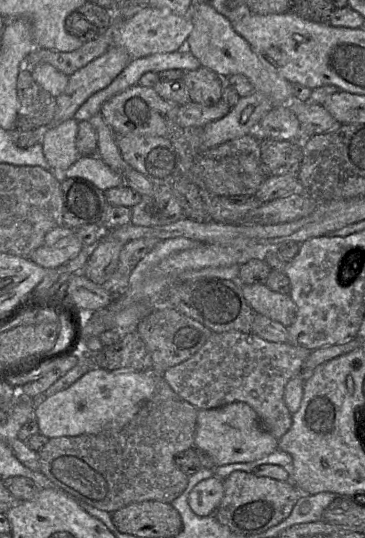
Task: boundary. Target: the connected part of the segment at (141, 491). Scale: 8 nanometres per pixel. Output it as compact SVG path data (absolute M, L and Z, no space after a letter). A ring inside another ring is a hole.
M156 374L156 388L132 419L117 430L104 430L97 434L59 436L49 438L39 450L40 471L60 488L76 499L110 513L132 502L157 500L170 503L186 488L189 476L176 464L177 455L194 445L198 408L180 397L163 378Z

